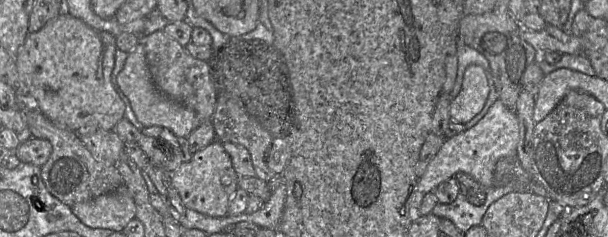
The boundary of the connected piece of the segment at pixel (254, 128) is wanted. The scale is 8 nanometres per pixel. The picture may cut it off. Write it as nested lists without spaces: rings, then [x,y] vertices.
[[[219,92],[211,122],[214,126],[216,139],[219,142],[237,143],[248,150],[257,178],[269,182],[274,177],[281,177],[269,170],[266,164],[266,153],[273,141],[273,137],[246,111],[239,98],[228,92]]]

